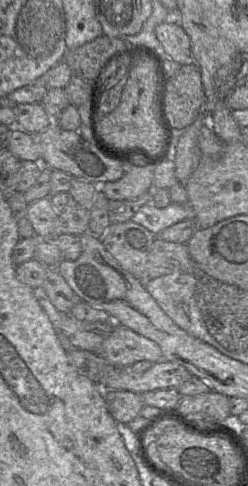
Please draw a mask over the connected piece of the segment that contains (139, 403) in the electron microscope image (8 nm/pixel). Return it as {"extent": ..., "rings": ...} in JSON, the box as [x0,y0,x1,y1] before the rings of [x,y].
{"extent":[104,390,145,424],"rings":[[[104,390],[107,409],[118,424],[134,420],[145,406],[142,395],[131,391]]]}

